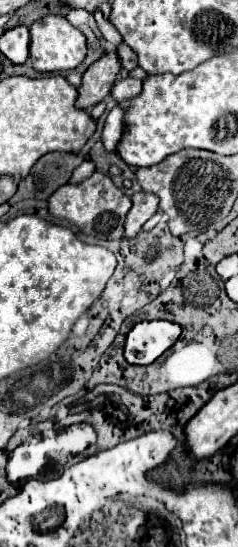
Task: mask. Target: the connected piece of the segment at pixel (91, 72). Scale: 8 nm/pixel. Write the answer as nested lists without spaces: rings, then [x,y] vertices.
[[[113,50],[109,54],[103,54],[97,62],[93,62],[87,72],[83,74],[83,82],[77,88],[79,98],[77,98],[77,108],[89,110],[97,102],[105,100],[111,94],[113,84],[117,82],[117,76],[121,72],[121,58]]]

